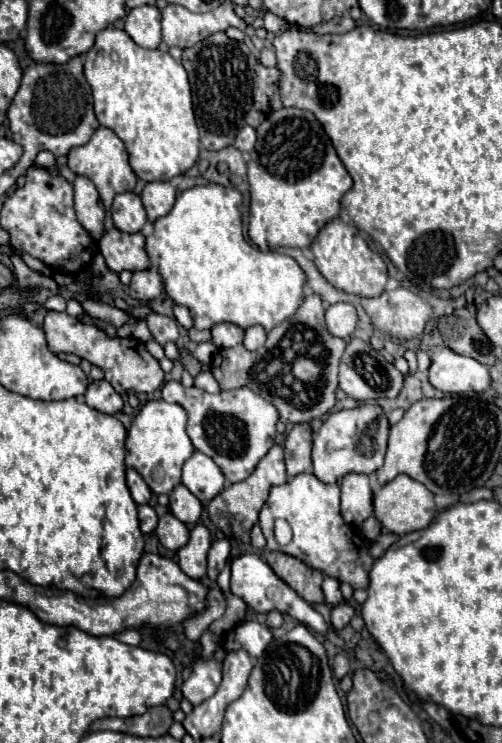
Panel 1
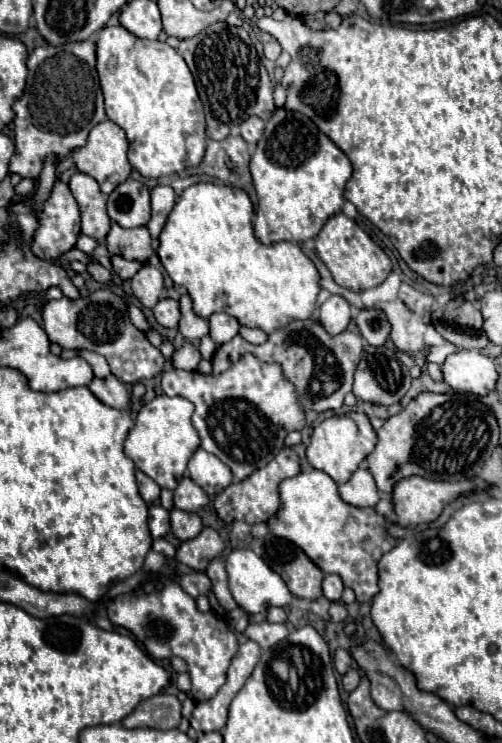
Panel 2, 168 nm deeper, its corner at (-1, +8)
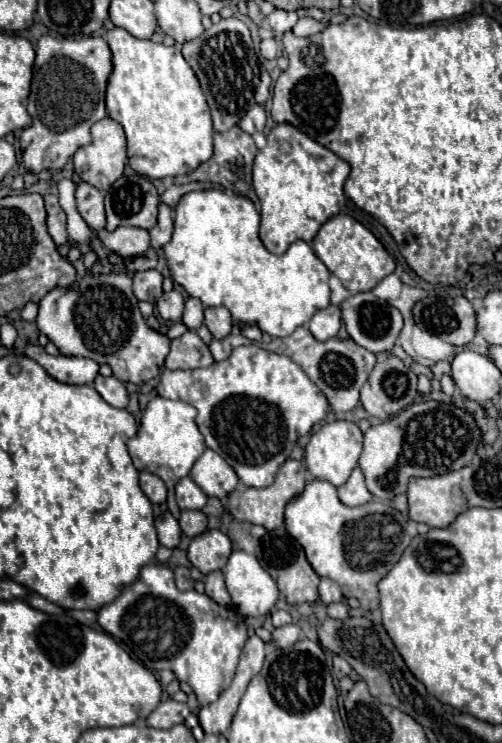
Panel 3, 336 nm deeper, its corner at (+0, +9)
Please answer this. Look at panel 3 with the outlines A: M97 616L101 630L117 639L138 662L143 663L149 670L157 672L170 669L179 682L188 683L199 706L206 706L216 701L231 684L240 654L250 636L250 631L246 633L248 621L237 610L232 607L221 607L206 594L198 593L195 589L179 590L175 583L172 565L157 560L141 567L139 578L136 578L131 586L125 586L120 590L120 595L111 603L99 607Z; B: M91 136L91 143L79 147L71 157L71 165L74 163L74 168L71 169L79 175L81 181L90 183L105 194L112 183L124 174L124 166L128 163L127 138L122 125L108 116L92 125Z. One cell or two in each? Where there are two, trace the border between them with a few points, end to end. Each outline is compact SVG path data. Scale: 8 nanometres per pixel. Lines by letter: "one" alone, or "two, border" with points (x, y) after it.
A: one
B: one

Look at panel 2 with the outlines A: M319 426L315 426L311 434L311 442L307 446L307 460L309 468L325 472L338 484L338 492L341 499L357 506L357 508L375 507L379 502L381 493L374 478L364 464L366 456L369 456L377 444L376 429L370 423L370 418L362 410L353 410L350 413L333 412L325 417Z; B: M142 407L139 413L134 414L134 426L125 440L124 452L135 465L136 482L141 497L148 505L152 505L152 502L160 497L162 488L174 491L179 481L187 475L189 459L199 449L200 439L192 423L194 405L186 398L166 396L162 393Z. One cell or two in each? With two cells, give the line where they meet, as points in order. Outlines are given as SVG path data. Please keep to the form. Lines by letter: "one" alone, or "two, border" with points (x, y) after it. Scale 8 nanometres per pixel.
A: two, border (363, 464), (346, 481), (338, 485)
B: two, border (136, 470), (140, 469), (143, 471), (161, 488)

